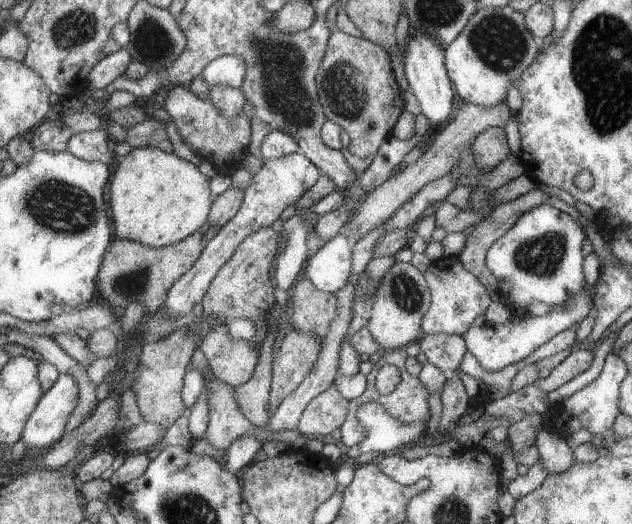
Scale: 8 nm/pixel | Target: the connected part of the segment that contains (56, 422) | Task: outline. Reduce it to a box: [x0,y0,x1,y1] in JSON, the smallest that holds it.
[21,373,79,450]

